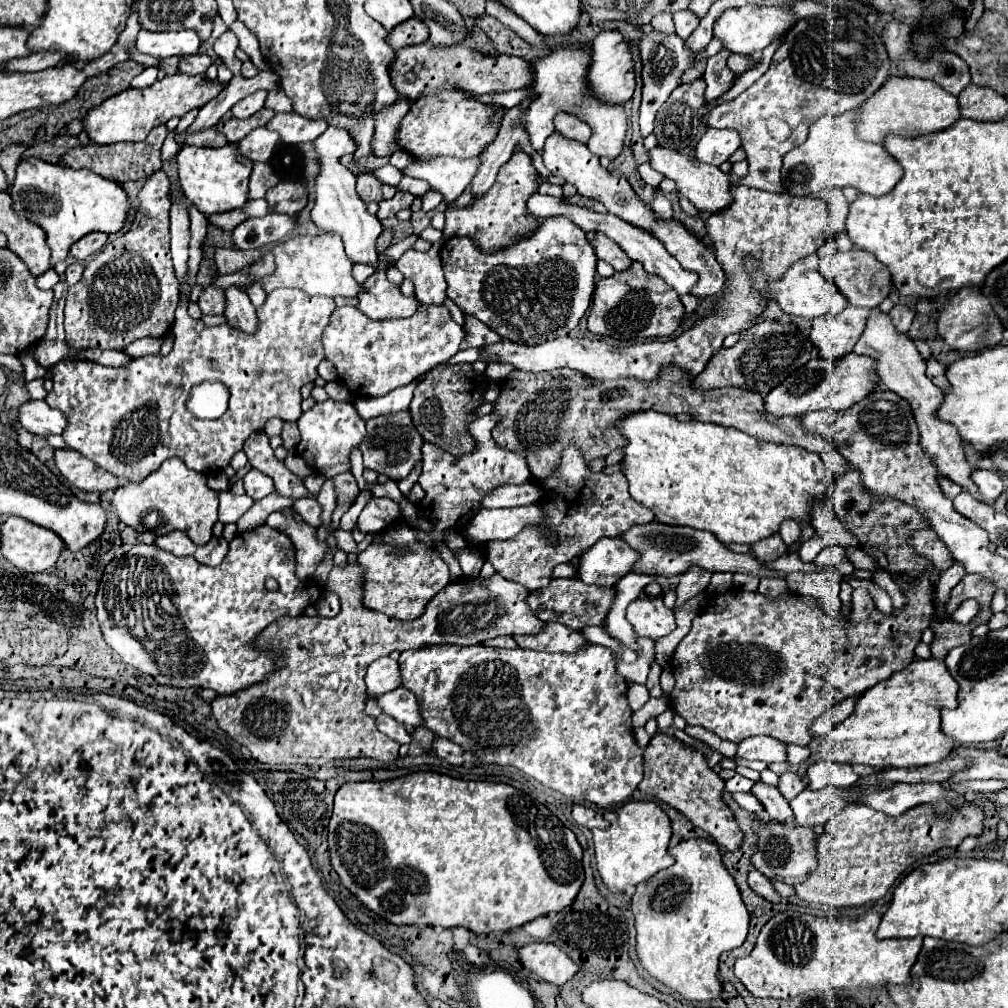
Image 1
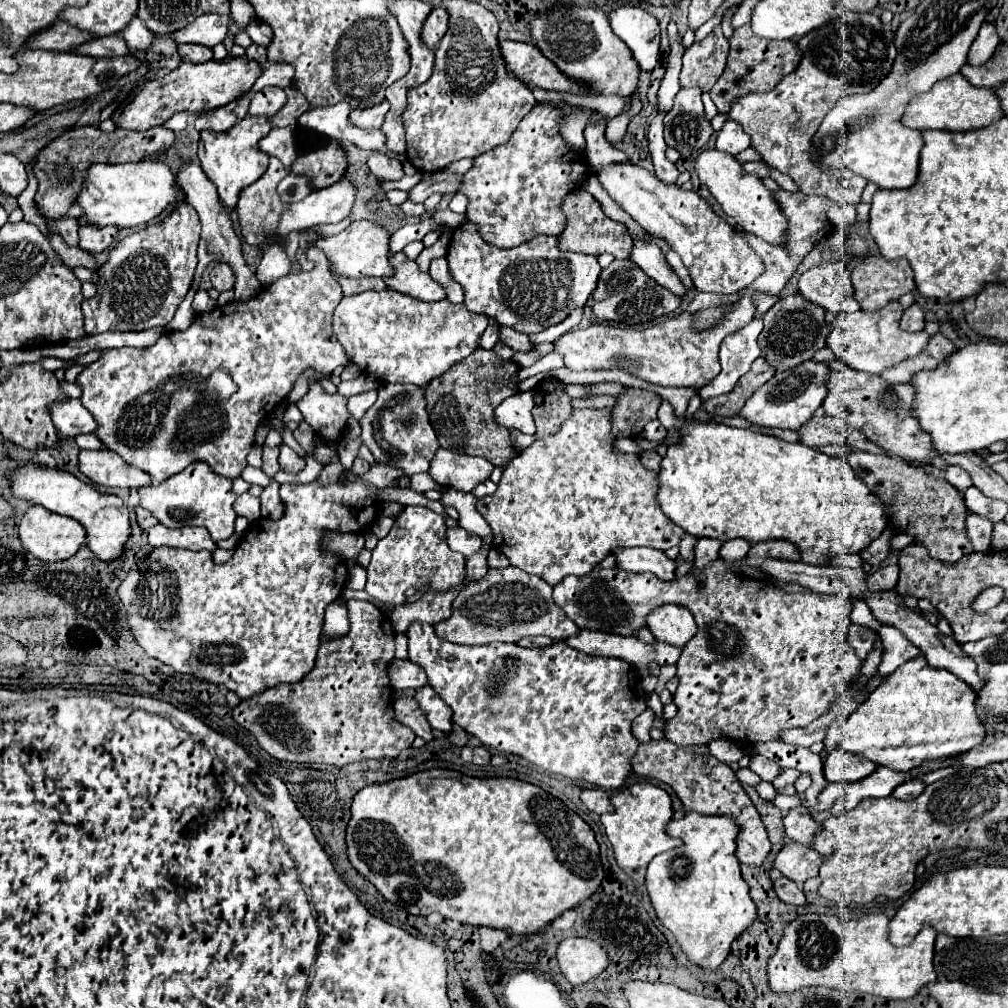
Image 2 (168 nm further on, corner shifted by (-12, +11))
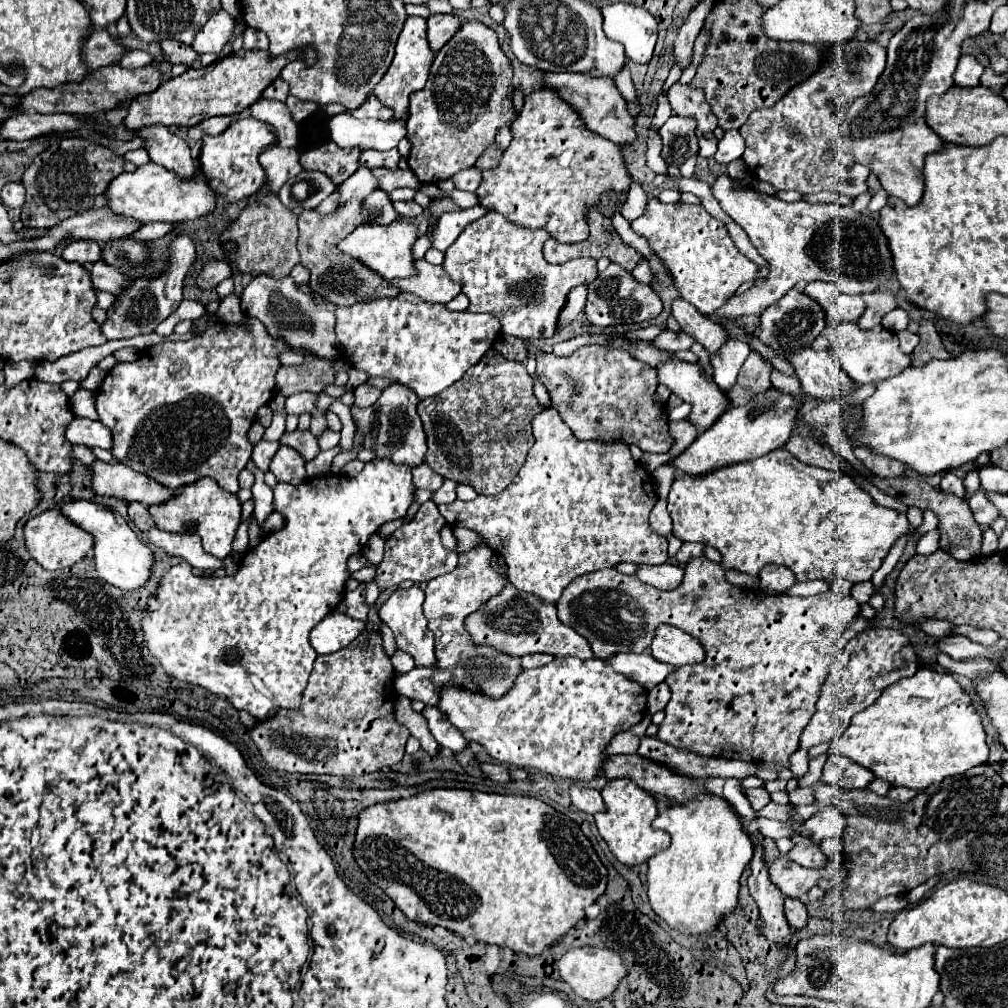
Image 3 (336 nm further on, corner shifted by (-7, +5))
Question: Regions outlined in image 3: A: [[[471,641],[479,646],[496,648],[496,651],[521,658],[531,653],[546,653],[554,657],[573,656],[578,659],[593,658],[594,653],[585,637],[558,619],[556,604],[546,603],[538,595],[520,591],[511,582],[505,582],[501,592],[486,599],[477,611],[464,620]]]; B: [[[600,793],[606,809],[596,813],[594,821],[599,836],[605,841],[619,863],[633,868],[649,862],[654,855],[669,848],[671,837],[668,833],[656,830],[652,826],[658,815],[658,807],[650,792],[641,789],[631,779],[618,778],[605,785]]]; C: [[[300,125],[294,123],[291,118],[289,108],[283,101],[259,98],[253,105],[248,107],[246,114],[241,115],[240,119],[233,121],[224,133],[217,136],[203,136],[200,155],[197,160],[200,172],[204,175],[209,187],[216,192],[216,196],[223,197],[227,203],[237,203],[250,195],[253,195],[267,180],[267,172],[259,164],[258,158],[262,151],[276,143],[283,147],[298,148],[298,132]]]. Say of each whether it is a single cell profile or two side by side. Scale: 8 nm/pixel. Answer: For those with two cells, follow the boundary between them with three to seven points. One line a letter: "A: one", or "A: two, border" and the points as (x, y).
A: one
B: one
C: two, border (246, 114), (266, 122), (273, 129), (276, 141)

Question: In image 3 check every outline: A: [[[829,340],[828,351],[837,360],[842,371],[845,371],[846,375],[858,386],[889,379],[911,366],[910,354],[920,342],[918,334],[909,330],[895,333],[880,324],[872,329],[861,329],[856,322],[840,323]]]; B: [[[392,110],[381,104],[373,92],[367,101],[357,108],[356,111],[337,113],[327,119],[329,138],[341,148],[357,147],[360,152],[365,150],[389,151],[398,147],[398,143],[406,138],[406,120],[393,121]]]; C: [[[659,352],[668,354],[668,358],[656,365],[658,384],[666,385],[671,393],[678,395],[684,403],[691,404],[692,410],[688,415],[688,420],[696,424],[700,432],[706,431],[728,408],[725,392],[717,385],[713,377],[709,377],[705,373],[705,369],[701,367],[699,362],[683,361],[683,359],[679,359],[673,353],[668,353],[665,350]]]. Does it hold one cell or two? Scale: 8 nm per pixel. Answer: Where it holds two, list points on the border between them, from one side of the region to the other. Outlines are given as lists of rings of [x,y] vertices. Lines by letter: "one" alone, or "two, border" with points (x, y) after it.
A: two, border (896, 333), (899, 347), (909, 356)
B: two, border (351, 112), (356, 118), (391, 120)
C: one

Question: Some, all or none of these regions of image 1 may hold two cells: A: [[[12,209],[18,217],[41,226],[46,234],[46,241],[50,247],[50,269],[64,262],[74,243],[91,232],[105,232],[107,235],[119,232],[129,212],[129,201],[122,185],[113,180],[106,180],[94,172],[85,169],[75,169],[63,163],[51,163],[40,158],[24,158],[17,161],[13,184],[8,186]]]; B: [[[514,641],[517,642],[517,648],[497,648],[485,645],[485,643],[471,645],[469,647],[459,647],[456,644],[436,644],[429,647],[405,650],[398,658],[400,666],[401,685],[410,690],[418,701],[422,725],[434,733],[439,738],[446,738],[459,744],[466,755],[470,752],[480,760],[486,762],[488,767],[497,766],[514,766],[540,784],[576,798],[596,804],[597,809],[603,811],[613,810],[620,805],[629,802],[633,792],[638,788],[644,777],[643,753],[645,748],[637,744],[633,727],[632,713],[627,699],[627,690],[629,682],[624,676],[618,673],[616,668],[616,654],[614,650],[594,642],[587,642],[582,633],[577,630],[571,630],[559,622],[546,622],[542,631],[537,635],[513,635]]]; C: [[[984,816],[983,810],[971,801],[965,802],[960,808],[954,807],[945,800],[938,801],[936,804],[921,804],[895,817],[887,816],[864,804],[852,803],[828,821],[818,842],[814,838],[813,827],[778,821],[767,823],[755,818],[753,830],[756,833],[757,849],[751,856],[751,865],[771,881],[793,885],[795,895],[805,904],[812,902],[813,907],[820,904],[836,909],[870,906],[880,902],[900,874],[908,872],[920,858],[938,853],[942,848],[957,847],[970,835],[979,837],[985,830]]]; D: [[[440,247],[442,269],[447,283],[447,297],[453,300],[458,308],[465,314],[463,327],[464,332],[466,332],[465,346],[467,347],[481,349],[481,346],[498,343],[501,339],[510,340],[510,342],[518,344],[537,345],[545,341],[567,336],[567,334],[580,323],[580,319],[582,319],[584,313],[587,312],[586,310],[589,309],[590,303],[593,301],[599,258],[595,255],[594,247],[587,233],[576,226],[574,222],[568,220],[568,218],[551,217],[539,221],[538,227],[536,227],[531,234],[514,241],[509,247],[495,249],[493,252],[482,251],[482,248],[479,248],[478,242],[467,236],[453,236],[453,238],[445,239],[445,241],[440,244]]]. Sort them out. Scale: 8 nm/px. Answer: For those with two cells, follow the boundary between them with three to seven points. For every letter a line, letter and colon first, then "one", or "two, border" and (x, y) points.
A: one
B: two, border (587, 643), (573, 652), (542, 652), (540, 650), (517, 647)
C: two, border (817, 842), (817, 865), (803, 881), (793, 885)
D: two, border (465, 315), (470, 314), (477, 317), (491, 328), (500, 339)

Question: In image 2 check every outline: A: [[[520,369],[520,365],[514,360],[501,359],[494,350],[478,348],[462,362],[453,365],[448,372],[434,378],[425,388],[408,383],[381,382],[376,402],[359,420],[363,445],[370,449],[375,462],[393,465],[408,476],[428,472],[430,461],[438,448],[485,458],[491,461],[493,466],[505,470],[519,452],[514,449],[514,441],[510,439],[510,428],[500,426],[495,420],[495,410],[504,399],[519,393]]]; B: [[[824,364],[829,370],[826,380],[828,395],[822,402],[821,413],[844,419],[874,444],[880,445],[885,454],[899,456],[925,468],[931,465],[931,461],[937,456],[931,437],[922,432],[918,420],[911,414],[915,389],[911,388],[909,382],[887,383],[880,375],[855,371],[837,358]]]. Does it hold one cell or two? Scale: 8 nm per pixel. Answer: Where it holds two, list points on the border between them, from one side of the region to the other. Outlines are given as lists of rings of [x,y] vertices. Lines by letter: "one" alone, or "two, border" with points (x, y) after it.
A: two, border (424, 388), (425, 409), (439, 447)
B: one

